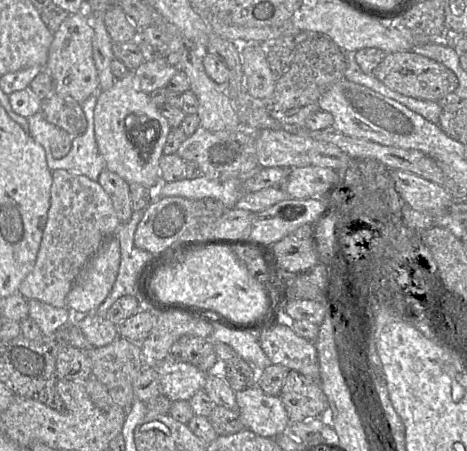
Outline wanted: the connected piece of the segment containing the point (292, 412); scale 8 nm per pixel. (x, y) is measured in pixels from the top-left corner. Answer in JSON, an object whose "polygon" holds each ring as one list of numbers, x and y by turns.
{"polygon":[[288,370,279,397,290,423,326,415,328,399,319,382,307,379,297,371]]}

